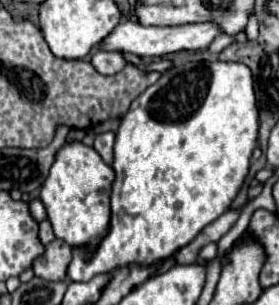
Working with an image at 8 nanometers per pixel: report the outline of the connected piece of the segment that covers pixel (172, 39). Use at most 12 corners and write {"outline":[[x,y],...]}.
{"outline":[[126,18],[100,50],[162,58],[202,50],[220,34],[216,24],[172,28]]}

